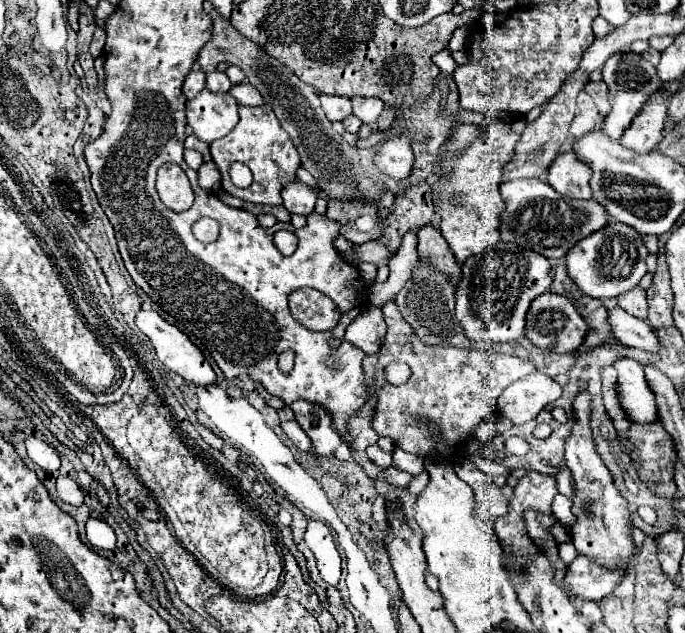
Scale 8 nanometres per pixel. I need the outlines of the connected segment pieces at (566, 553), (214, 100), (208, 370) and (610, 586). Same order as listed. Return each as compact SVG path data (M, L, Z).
M570 540L564 542L564 544L558 544L558 558L564 564L566 564L566 560L574 560L576 558L576 548L574 548L574 544L570 544Z
M202 90L194 100L186 102L186 118L194 134L202 142L212 144L238 124L238 104L230 94Z
M140 310L138 316L136 316L136 326L138 326L140 332L144 332L150 338L150 342L152 342L152 346L156 350L156 356L164 366L168 366L170 370L174 370L178 376L192 382L194 386L208 388L208 386L216 384L216 374L214 374L212 366L206 362L206 358L202 356L202 352L190 342L190 338L184 332L180 332L176 326L168 324L158 312Z
M580 556L568 566L564 578L572 596L594 602L600 602L604 596L608 596L620 580L622 572L606 572L606 568L598 568L594 562Z

